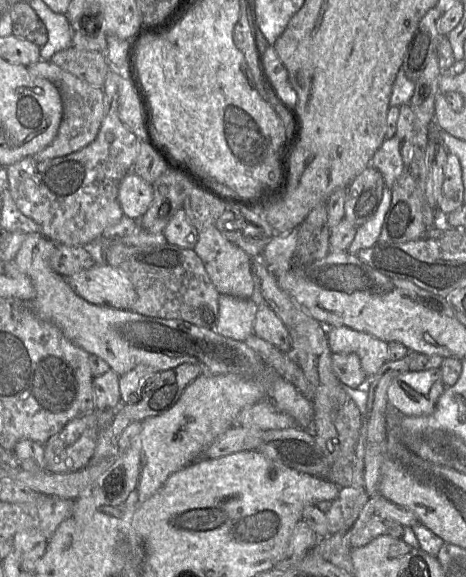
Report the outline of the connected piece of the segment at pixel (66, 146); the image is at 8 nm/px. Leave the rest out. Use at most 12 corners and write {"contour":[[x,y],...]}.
{"contour":[[51,61],[26,68],[58,89],[57,135],[32,157],[50,160],[92,143],[104,117],[102,88]]}

